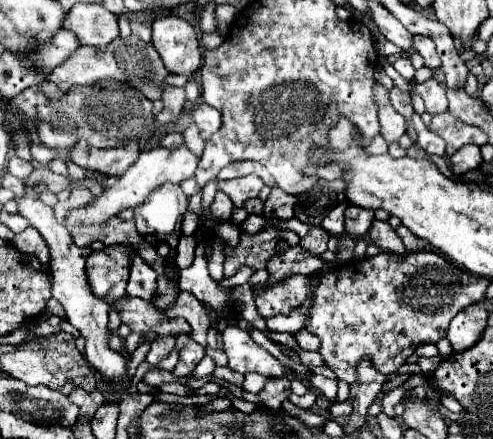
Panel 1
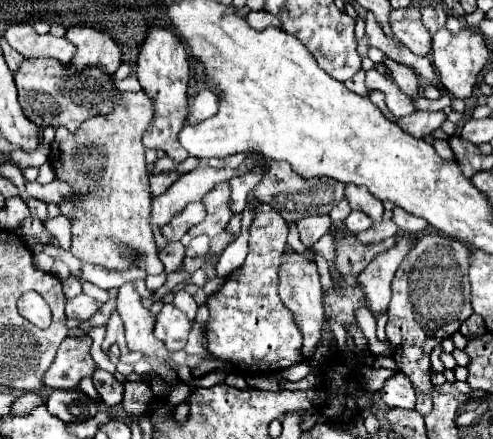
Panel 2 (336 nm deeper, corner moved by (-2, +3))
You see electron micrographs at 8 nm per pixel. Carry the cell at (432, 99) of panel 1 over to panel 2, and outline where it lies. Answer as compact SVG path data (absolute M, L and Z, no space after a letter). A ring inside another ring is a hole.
M416 110L410 116L398 118L398 126L402 126L406 132L410 132L416 138L424 138L424 136L432 134L436 128L440 128L444 120L446 120L444 112L422 112L422 110Z

